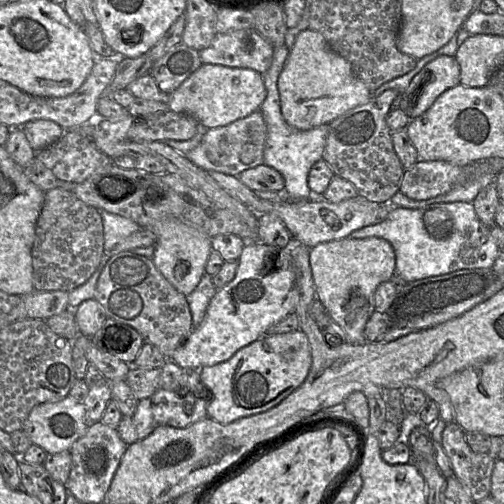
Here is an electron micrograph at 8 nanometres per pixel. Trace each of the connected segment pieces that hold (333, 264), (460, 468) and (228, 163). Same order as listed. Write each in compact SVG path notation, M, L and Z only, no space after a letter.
M349 236L310 248L309 257L315 297L343 329L346 342L349 344L368 342L364 330L375 311L374 293L381 283L391 280L395 274L396 258L391 244L379 237L356 239Z
M455 421L447 423L441 445L448 456L454 475L461 481L475 502L491 491L491 477L496 459L489 453L474 452L465 438L465 431Z
M260 110L229 125L206 129L200 143L186 157L206 171L238 176L244 170L264 164L264 147L267 126Z

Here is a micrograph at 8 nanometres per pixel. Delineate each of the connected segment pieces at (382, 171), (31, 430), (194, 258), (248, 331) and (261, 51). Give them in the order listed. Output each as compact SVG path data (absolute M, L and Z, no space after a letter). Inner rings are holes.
M388 89L360 106L357 106L331 121L322 155L334 175L351 182L358 194L366 199L382 203L389 202L399 190L404 175L403 166L394 150L391 130L386 123L386 116L399 93Z
M68 395L59 402L35 406L27 417L22 431L26 433L33 445L41 447L48 454L56 454L70 451L73 443L85 434L88 426L84 404Z
M163 218L142 229L148 229L156 236L152 260L157 269L179 292L190 295L206 273L205 268L212 252L212 238L175 218Z
M247 242L238 259L235 277L216 291L202 322L194 327L170 360L183 369L201 369L225 362L240 349L262 338L271 327L294 311L295 305L295 272L290 252L260 242ZM273 257L276 266L267 269L266 264Z
M254 28L217 33L210 46L200 50L203 64L249 68L264 74L271 66L274 47Z

